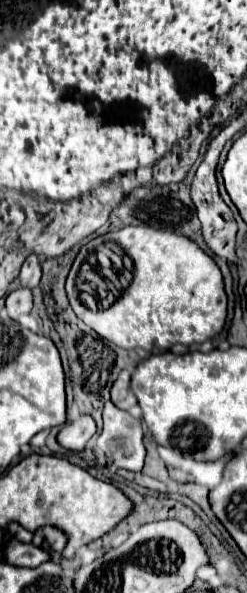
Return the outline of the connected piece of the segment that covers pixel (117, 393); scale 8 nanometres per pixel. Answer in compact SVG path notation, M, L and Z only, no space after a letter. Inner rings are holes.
M121 371L121 375L117 377L117 381L113 383L111 389L111 401L119 407L119 409L131 409L133 405L137 405L137 399L129 387L131 381L131 371Z

